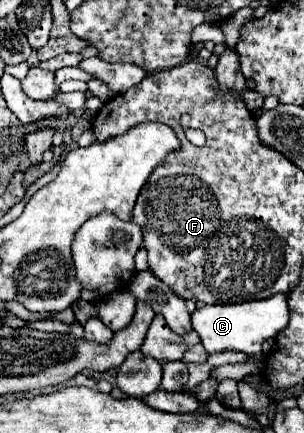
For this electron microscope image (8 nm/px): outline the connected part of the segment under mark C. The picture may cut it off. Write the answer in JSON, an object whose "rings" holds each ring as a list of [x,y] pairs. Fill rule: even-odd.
{"rings":[[[286,295],[234,305],[204,305],[192,313],[190,321],[208,355],[220,353],[224,349],[242,351],[246,355],[262,355],[262,343],[270,337],[276,337],[276,333],[288,325]]]}

